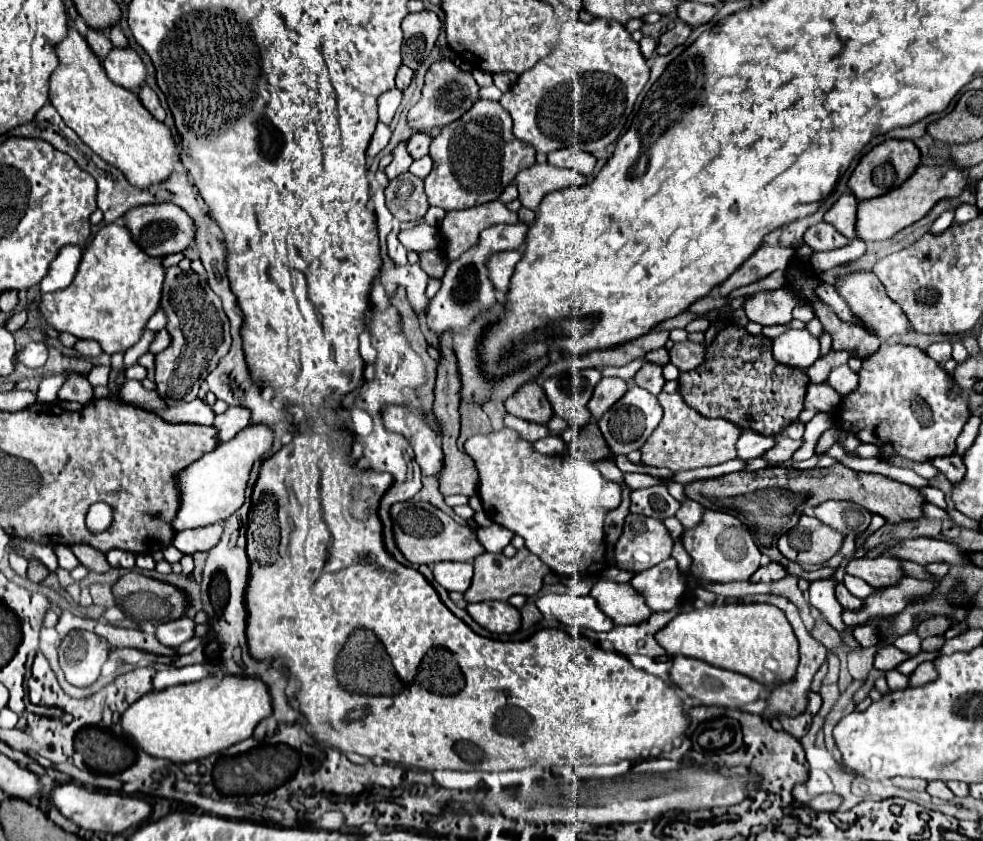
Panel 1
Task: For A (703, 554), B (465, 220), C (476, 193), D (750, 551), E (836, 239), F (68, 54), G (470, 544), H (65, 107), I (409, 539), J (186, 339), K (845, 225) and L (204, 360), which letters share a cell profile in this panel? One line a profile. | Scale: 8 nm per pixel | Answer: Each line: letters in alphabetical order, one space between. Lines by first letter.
A D
B
C
E
F H
G I
J L
K

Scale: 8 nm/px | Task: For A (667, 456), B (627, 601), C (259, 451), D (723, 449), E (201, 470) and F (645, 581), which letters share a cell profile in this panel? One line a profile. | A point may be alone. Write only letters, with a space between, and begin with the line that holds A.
A D
B
C E
F

